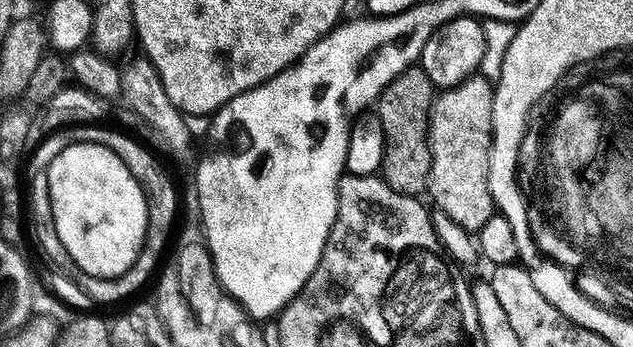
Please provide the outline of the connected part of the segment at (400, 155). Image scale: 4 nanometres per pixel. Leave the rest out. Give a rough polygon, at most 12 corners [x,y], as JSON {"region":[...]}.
{"region":[[406,68],[377,101],[381,175],[422,197],[431,169],[437,89]]}

